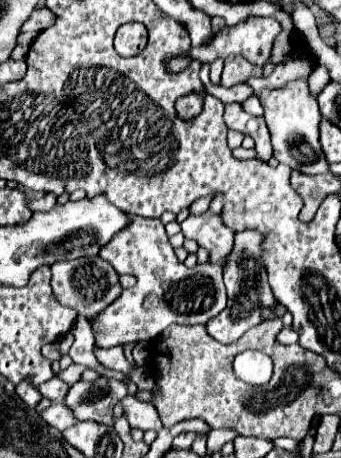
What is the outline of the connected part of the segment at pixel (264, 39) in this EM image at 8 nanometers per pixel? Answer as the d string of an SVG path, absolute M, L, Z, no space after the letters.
M250 17L248 21L238 23L236 27L224 27L222 31L218 31L216 39L210 45L206 45L206 47L204 45L202 47L192 47L186 56L169 60L166 65L167 70L172 73L179 73L194 59L202 61L202 63L212 63L218 57L226 59L228 55L236 55L236 53L246 57L250 63L256 63L256 65L260 63L262 65L262 63L266 63L270 59L272 43L274 43L276 35L280 33L280 29L282 27L280 27L280 23L276 19L270 19L270 17Z

